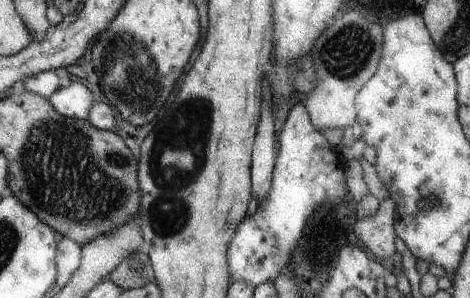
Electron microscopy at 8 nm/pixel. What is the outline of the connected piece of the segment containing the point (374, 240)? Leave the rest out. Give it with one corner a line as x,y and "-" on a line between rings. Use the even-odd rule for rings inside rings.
387,198
379,202
377,212
369,218
357,218
355,236
359,244
376,260
394,267
392,257
396,252
394,230
395,202

